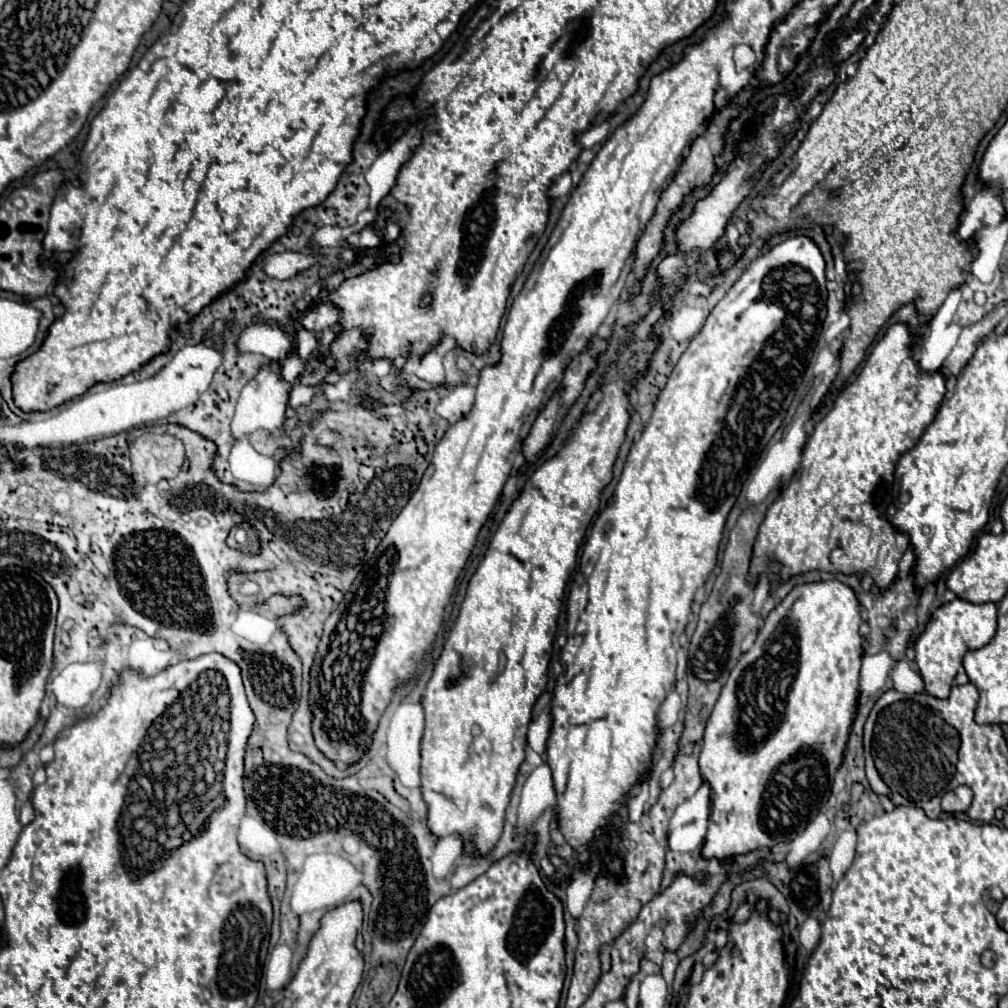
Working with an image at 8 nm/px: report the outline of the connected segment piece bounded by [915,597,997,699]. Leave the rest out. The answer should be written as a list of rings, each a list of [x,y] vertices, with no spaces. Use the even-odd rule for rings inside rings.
[[[957,597],[935,609],[925,633],[919,635],[915,641],[915,653],[917,653],[915,663],[919,665],[921,677],[925,681],[925,691],[933,697],[945,699],[945,695],[949,695],[957,669],[961,667],[963,655],[969,649],[987,645],[993,639],[995,631],[997,631],[995,603],[971,603]]]

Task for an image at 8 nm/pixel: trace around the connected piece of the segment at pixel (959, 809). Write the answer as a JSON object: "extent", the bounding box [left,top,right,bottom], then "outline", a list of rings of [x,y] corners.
{"extent":[941,785,973,813],"outline":[[[965,785],[953,789],[953,791],[947,791],[941,799],[941,809],[947,811],[947,813],[963,813],[971,807],[971,801],[973,801],[973,791]]]}

